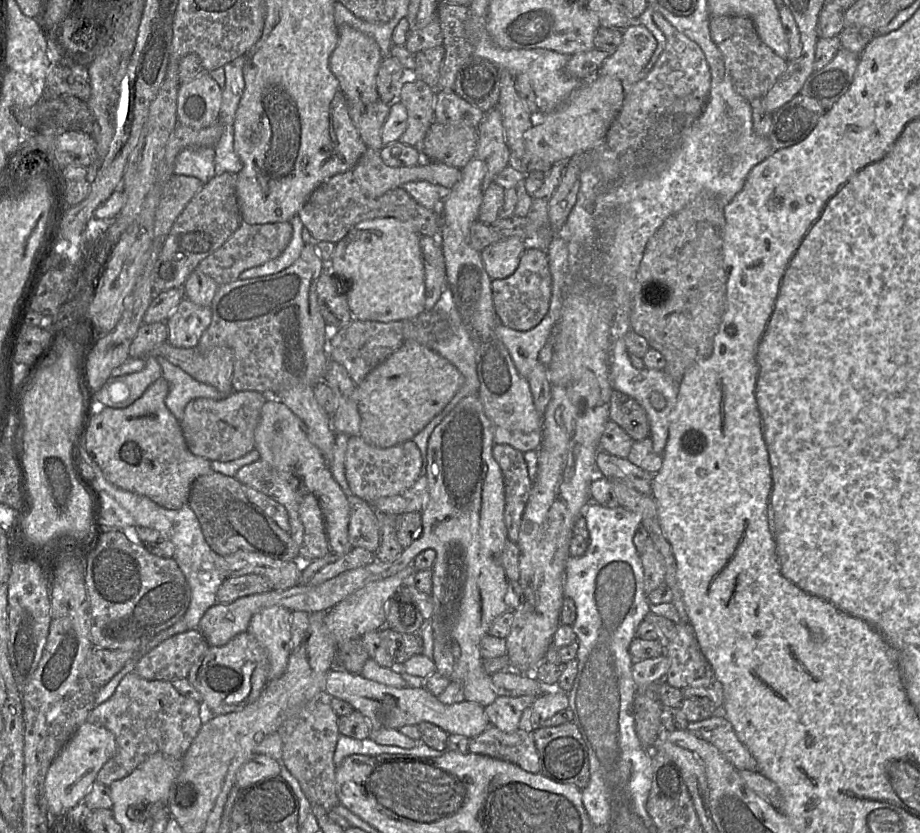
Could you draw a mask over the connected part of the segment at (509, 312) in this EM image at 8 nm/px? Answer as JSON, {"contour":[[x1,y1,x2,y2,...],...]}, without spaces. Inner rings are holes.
{"contour":[[527,247,512,275,491,282,493,306,499,322,515,330,531,330,548,312,551,288,552,277,547,252]]}

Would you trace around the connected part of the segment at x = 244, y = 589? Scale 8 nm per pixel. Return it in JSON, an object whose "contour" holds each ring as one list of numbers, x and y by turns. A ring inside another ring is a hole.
{"contour":[[260,575,226,578,217,591,216,602,230,604,239,598,262,594,271,590,271,583,267,578]]}

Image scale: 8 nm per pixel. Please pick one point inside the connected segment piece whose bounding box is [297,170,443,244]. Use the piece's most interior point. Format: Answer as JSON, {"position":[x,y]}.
{"position":[337,205]}

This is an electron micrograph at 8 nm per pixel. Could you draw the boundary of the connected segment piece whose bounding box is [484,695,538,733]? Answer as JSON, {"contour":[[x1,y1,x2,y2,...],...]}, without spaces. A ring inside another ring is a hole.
{"contour":[[498,695,492,704,484,707,484,712,491,725,503,732,514,732,519,729,523,711,531,707,537,697,534,695,517,697]]}

